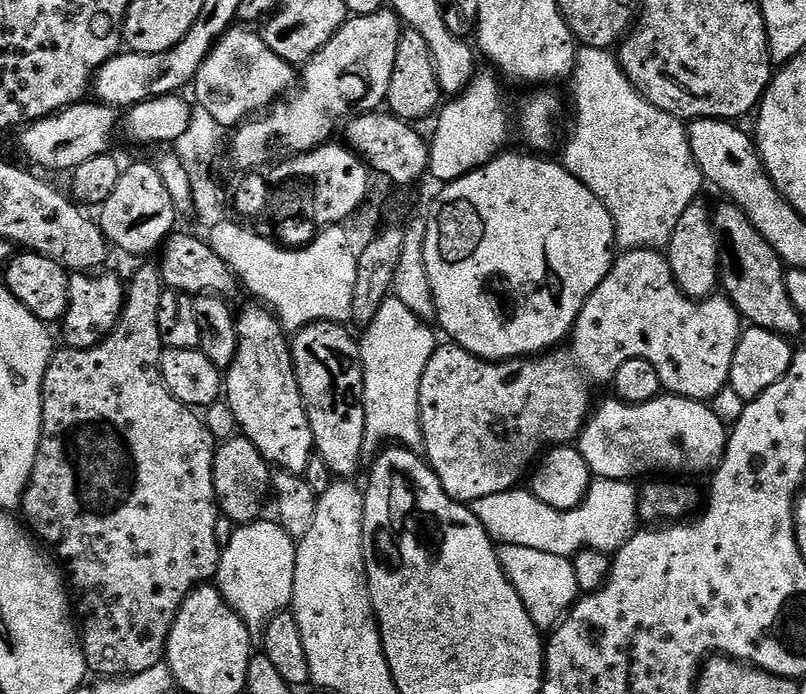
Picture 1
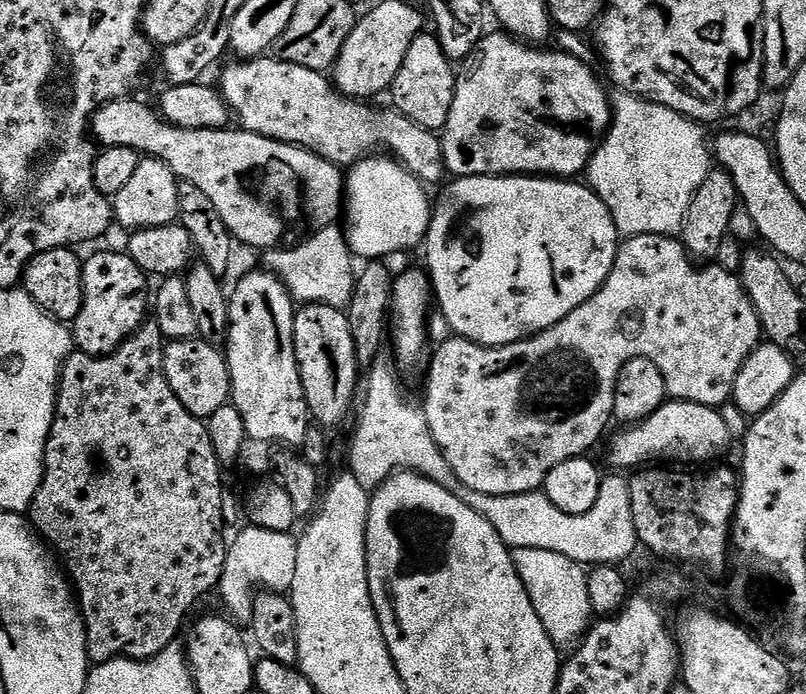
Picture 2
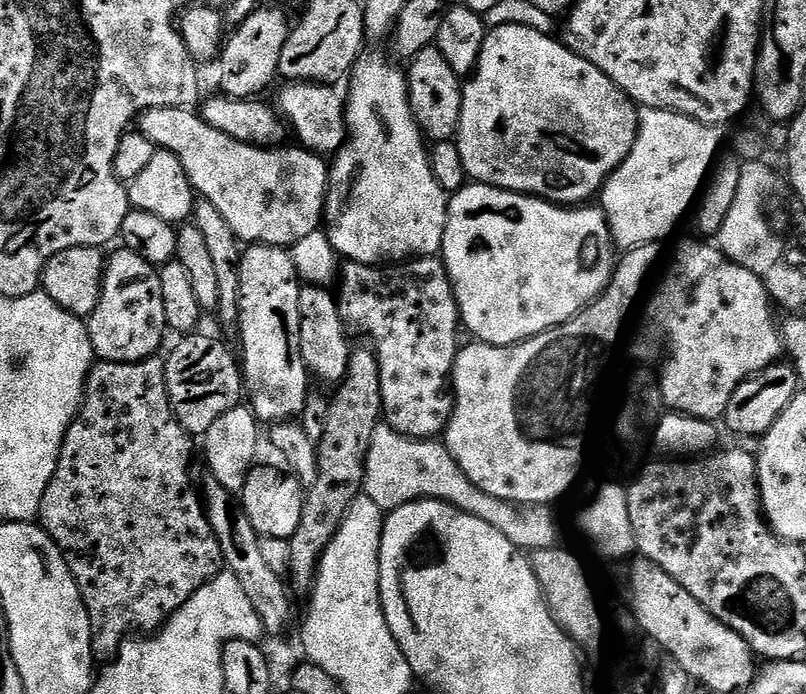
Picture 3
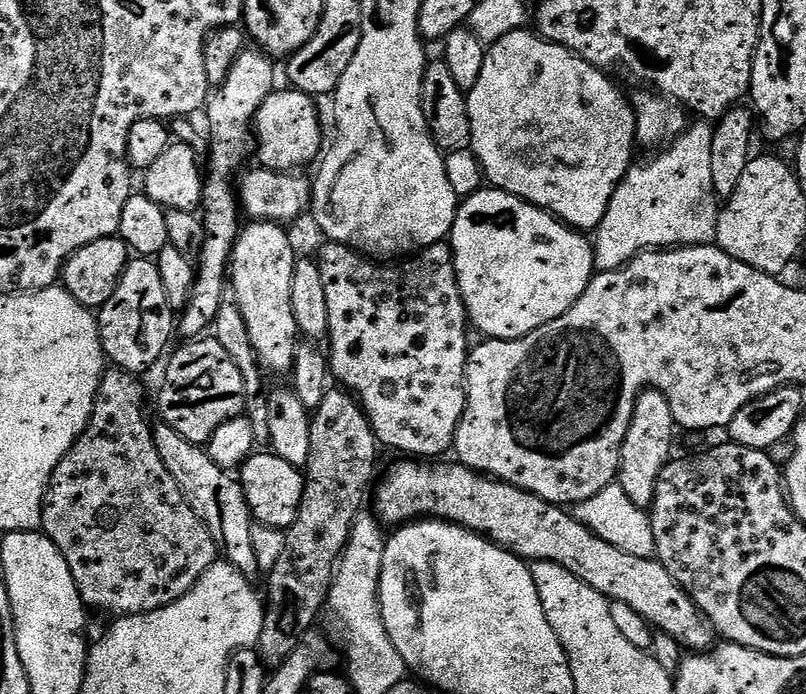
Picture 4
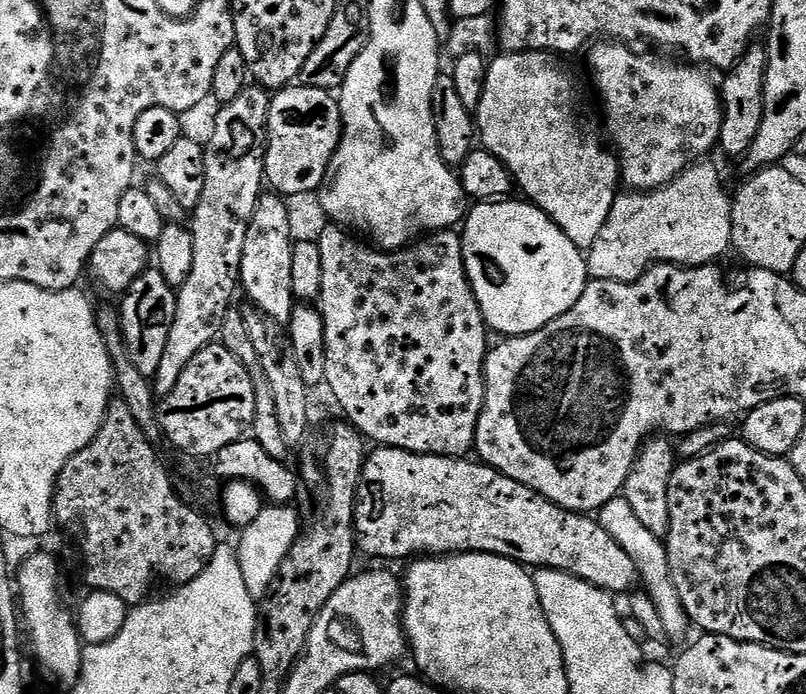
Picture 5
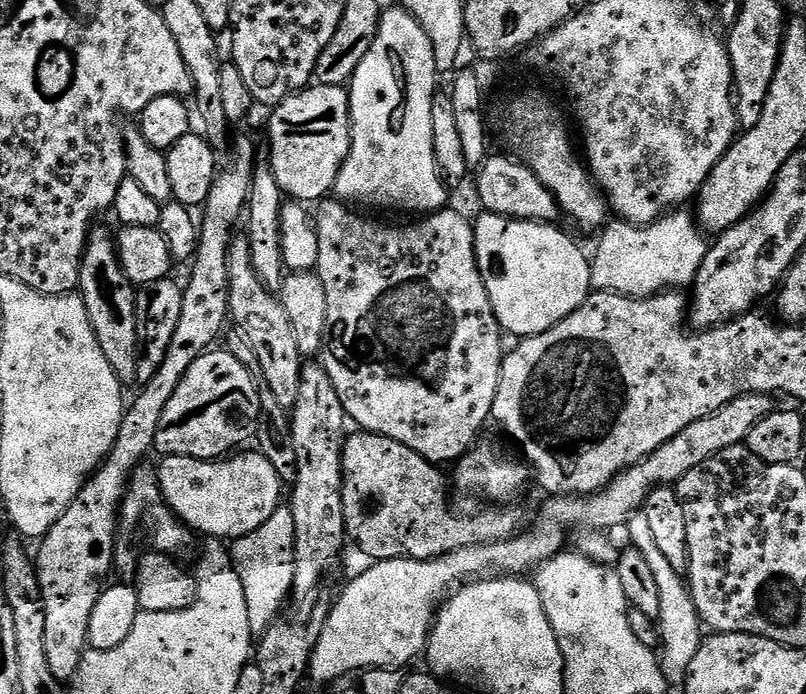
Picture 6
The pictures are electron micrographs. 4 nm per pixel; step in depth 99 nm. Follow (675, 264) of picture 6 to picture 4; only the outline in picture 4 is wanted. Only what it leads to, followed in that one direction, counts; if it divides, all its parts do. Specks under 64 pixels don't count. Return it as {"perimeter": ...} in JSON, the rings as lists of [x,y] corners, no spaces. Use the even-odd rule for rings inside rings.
{"perimeter":[[[708,122],[696,123],[685,128],[663,150],[657,151],[660,153],[645,168],[629,168],[618,190],[614,190],[606,218],[602,218],[594,233],[599,271],[616,272],[642,252],[711,244],[716,240],[722,204],[712,191],[710,178],[713,125]]]}

